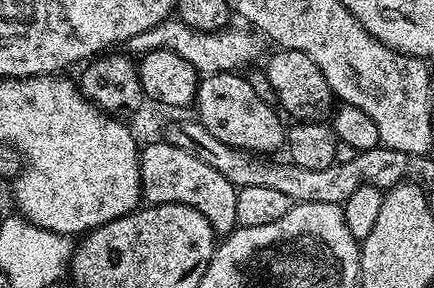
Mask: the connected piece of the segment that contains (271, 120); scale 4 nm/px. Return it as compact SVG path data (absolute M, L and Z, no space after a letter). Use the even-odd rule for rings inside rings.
M239 71L215 72L212 76L204 76L196 91L194 109L198 115L198 123L210 130L214 138L226 142L226 146L242 148L249 154L268 154L285 147L286 124L276 117L277 109L254 94L250 82Z

